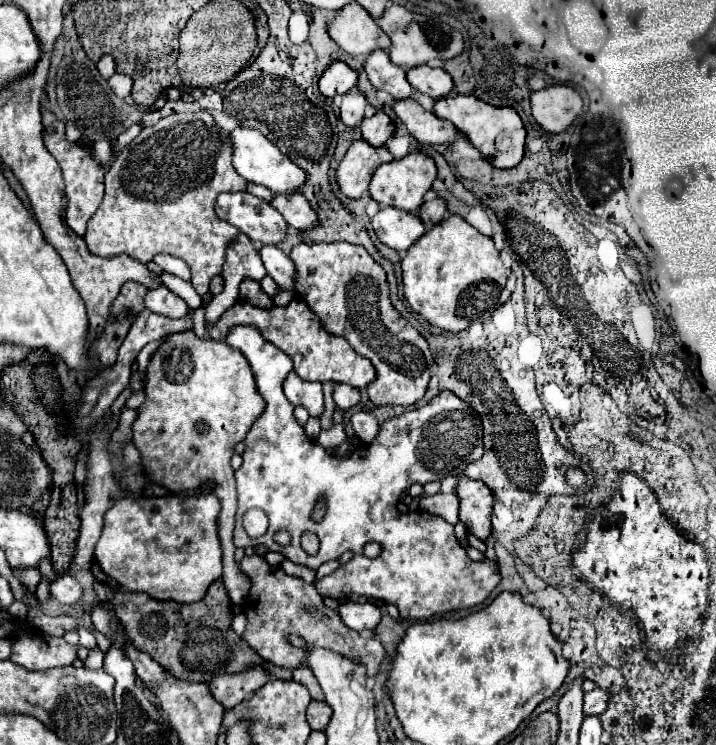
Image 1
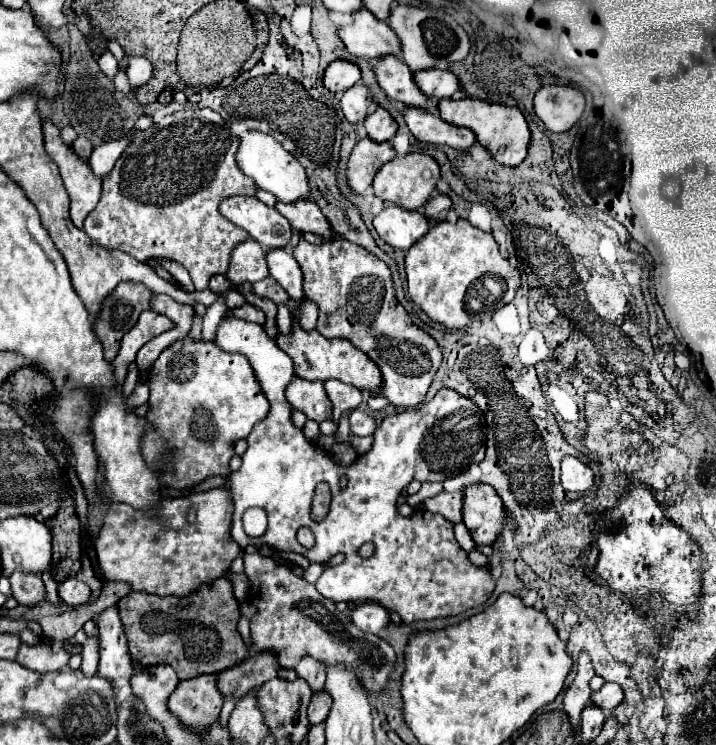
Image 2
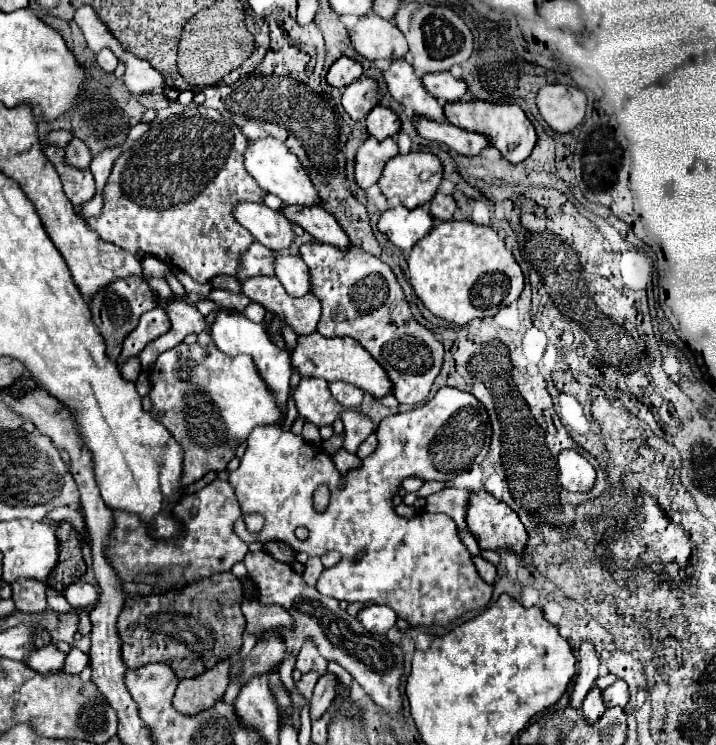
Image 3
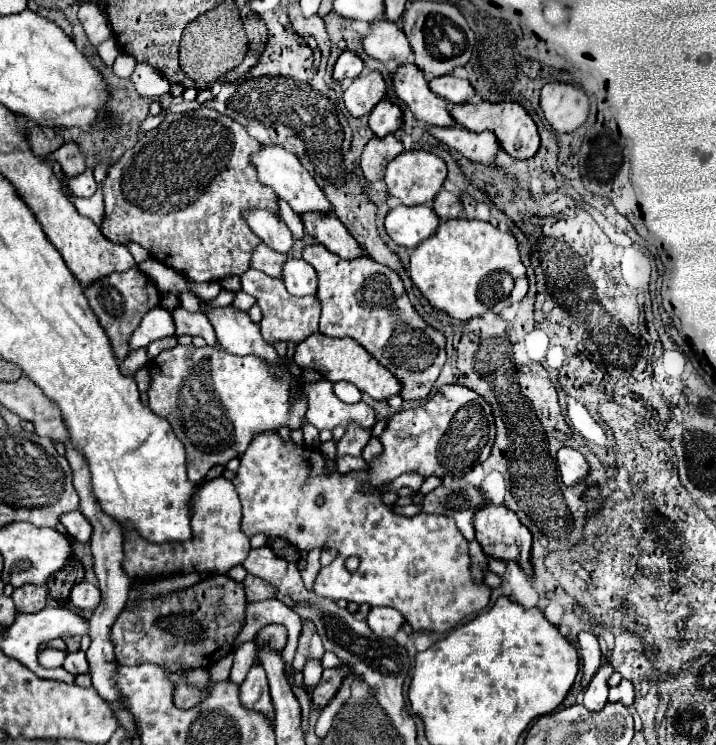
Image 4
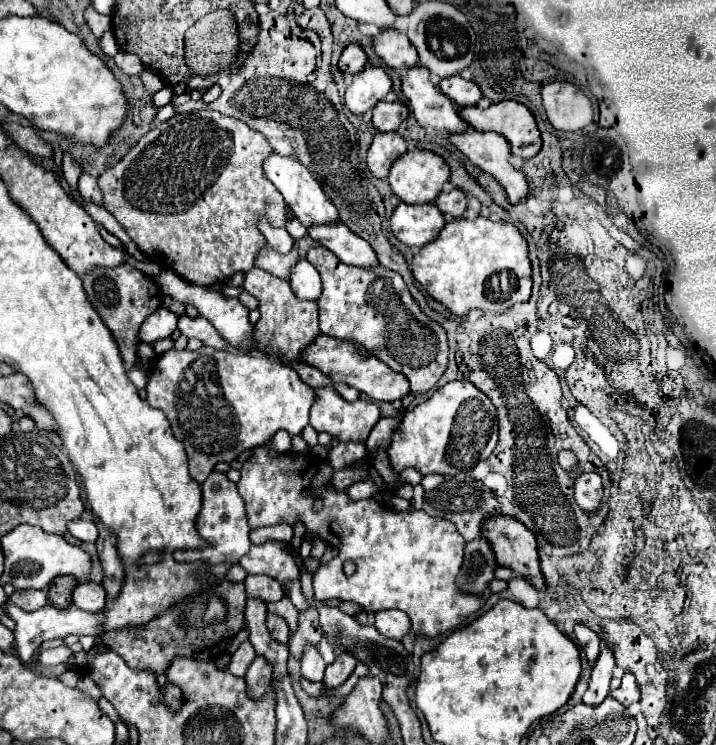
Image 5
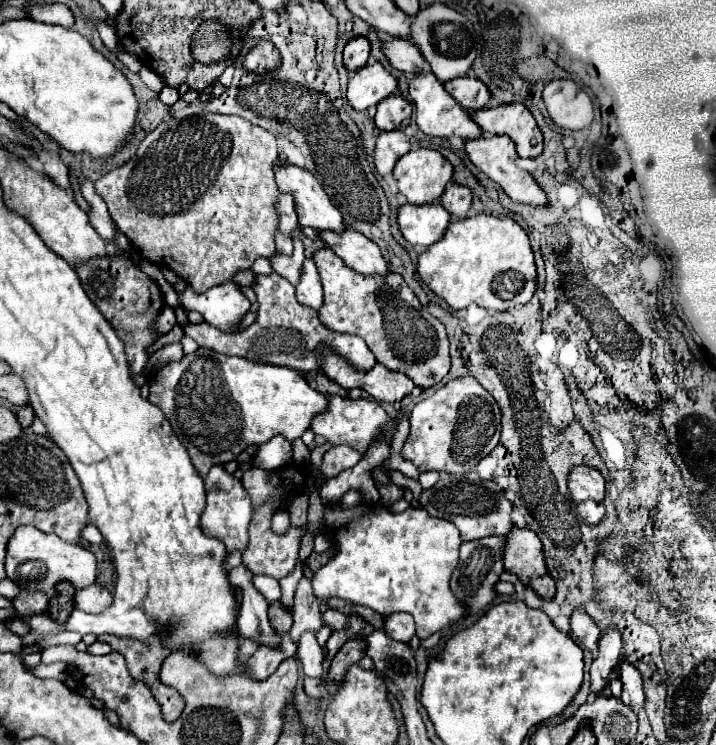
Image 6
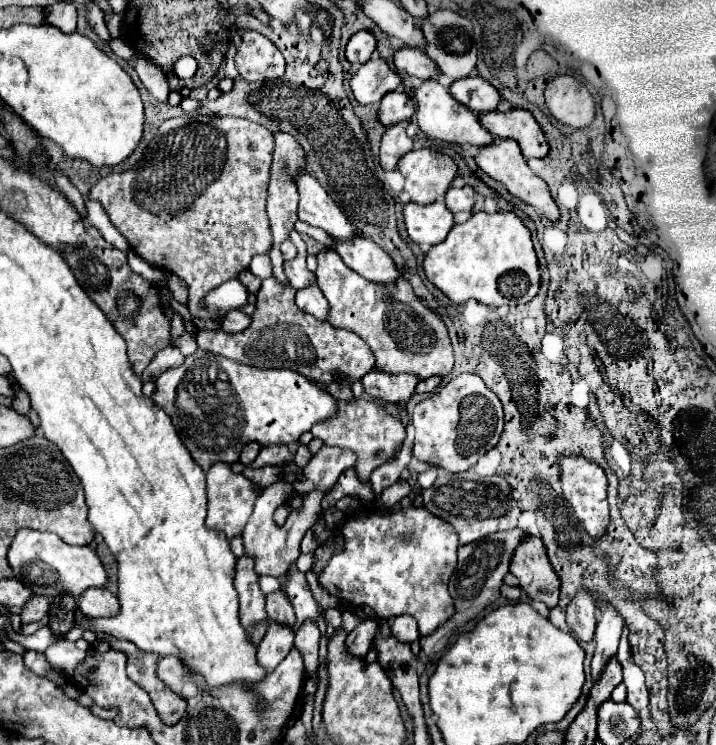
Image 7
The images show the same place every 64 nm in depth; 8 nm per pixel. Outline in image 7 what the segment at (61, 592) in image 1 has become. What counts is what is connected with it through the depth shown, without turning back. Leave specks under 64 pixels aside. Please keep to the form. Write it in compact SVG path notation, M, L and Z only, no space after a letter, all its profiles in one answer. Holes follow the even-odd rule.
M88 588L78 598L78 610L86 616L114 616L118 608L116 596L106 588Z

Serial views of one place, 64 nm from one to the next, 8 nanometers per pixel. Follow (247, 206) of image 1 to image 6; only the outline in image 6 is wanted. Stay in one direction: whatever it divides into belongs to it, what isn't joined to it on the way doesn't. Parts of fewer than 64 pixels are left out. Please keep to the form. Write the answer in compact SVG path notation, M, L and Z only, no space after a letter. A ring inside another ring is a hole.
M274 232L274 242L276 242L276 252L290 256L292 254L292 236L284 232Z

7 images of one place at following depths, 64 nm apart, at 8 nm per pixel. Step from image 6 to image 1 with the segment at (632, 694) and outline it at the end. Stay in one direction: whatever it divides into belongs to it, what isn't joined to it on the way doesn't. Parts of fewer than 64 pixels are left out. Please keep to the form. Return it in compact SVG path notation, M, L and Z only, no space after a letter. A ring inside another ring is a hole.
M596 688L584 694L584 716L600 716L606 710L608 692Z

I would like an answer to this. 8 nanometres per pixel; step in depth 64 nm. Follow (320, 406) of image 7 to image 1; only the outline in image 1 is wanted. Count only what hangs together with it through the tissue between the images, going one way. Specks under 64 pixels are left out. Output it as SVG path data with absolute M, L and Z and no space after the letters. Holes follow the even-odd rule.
M184 330L178 334L170 334L168 340L160 344L160 348L152 354L150 364L146 368L146 400L136 410L138 418L132 424L134 430L134 446L142 454L142 464L148 472L148 478L154 484L160 484L168 488L170 492L182 492L182 490L200 490L204 484L214 482L212 494L218 496L222 510L218 514L218 528L220 528L220 542L222 542L222 582L228 590L230 602L236 606L242 606L248 598L250 580L240 570L236 558L234 558L234 514L236 514L236 482L234 482L234 470L230 466L230 458L234 454L234 444L242 442L254 424L254 420L264 410L264 398L260 398L254 374L250 370L248 360L244 354L226 342L216 342L210 338L198 338L192 330Z

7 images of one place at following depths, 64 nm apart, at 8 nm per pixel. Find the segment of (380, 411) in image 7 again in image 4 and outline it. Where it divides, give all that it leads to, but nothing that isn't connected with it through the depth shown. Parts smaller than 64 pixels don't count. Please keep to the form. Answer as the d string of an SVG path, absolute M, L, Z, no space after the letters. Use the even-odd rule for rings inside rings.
M328 380L304 382L302 392L308 400L308 410L304 414L304 420L316 426L318 430L324 430L324 428L332 430L338 424L346 428L348 422L352 420L364 428L374 426L374 410L364 402L346 404L338 400L332 390L332 382Z

